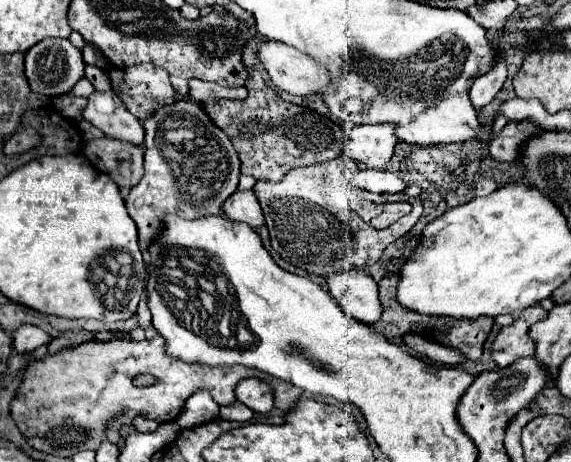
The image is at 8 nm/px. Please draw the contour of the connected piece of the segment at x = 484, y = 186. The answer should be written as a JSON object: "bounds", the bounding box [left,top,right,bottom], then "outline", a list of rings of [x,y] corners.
{"bounds":[474,175,498,195],"outline":[[[482,175],[482,177],[478,179],[478,183],[474,185],[474,193],[476,193],[476,195],[488,195],[488,193],[492,193],[492,189],[496,189],[496,187],[498,187],[498,183],[496,183],[492,177]]]}

